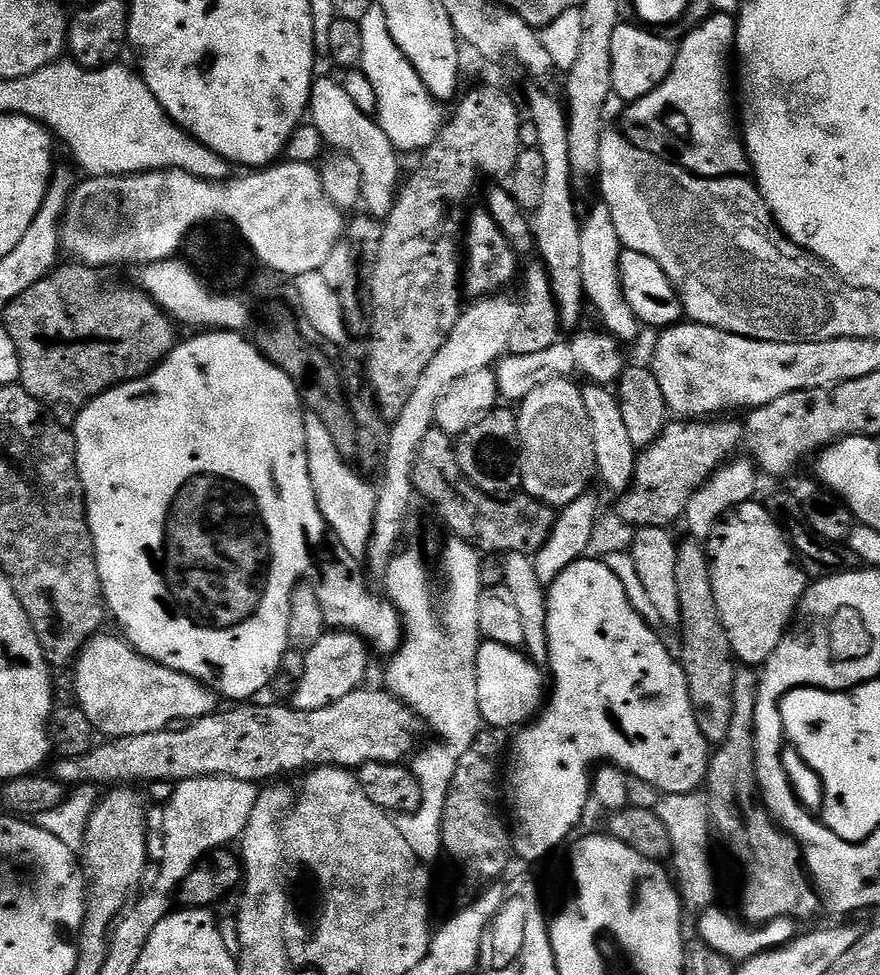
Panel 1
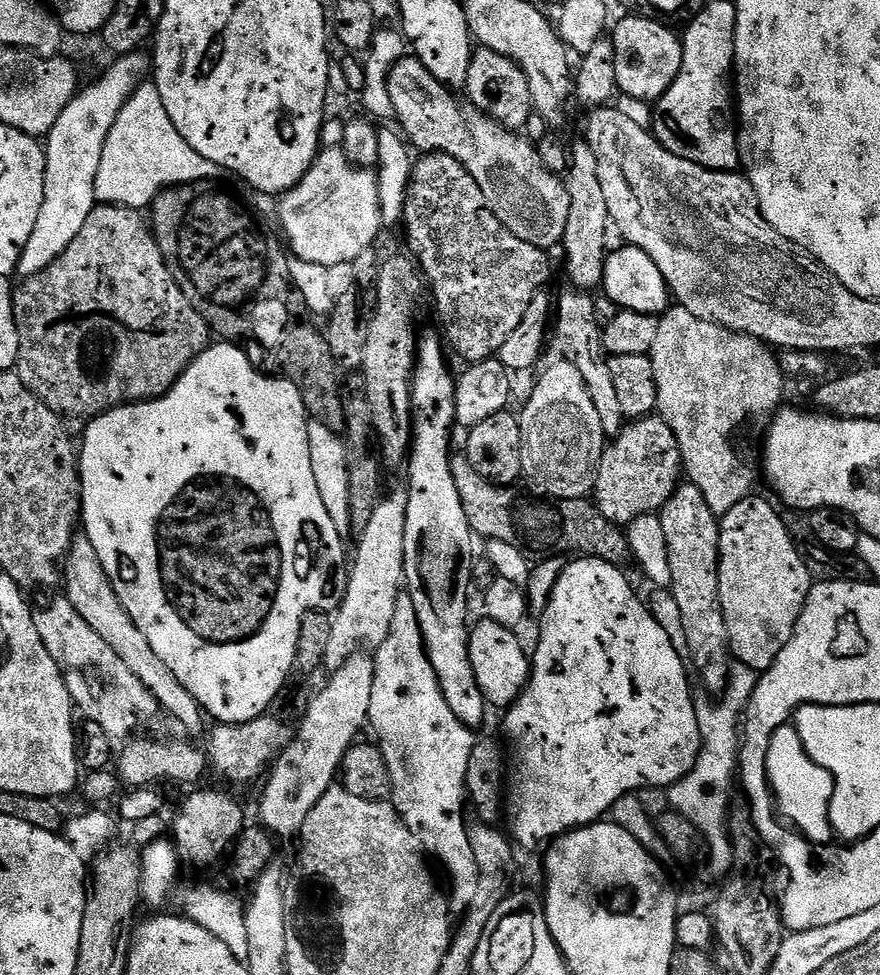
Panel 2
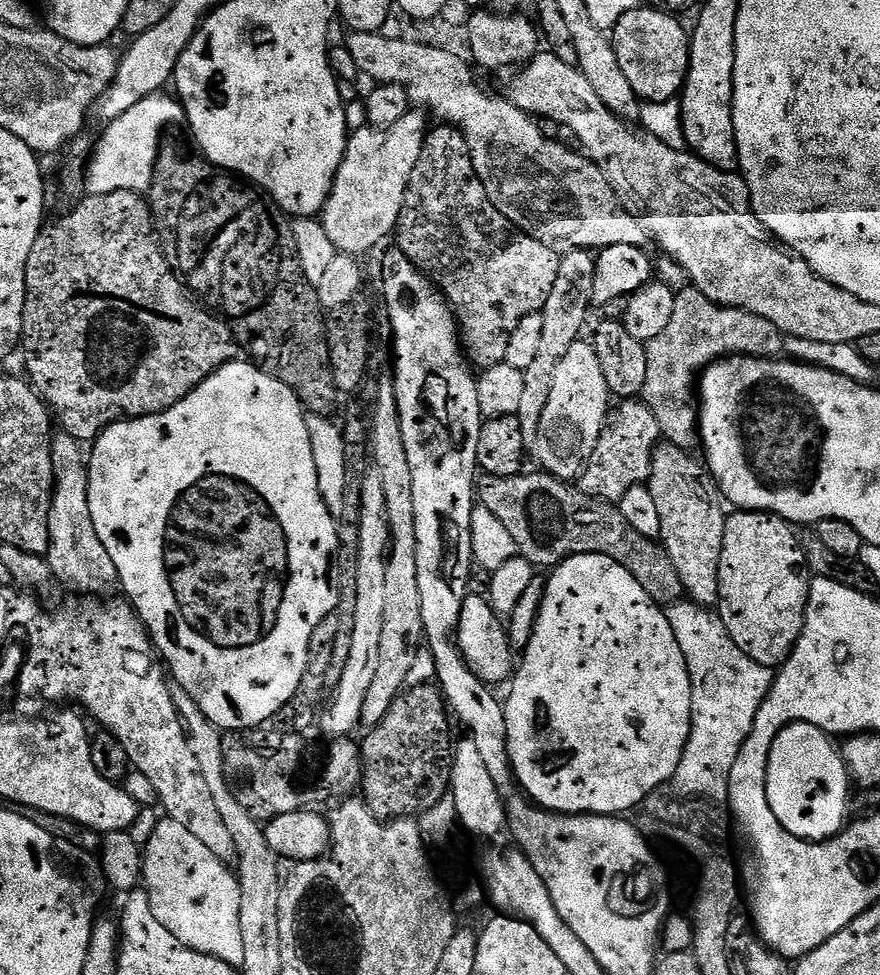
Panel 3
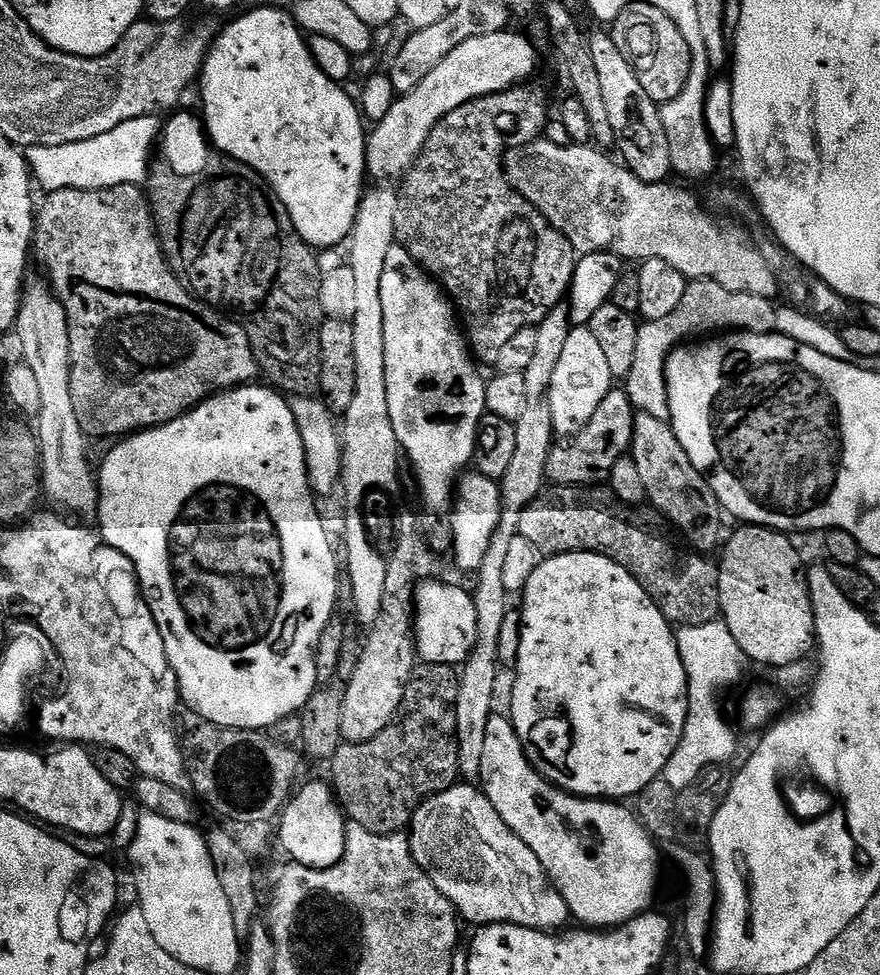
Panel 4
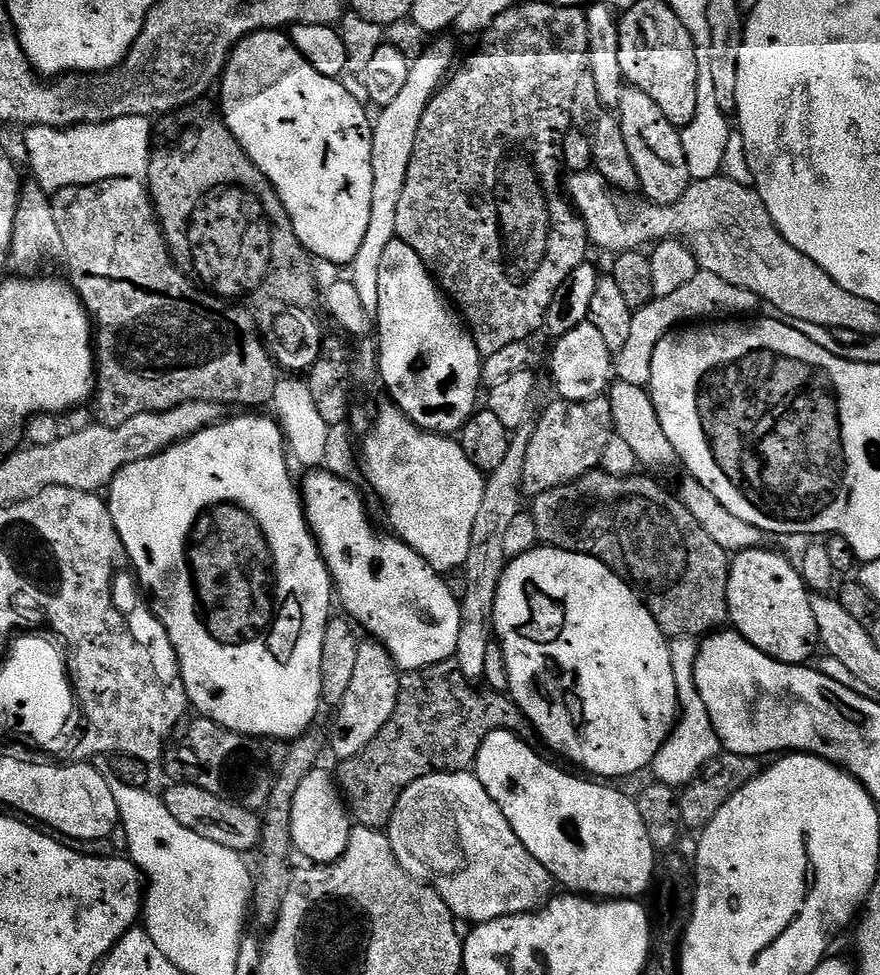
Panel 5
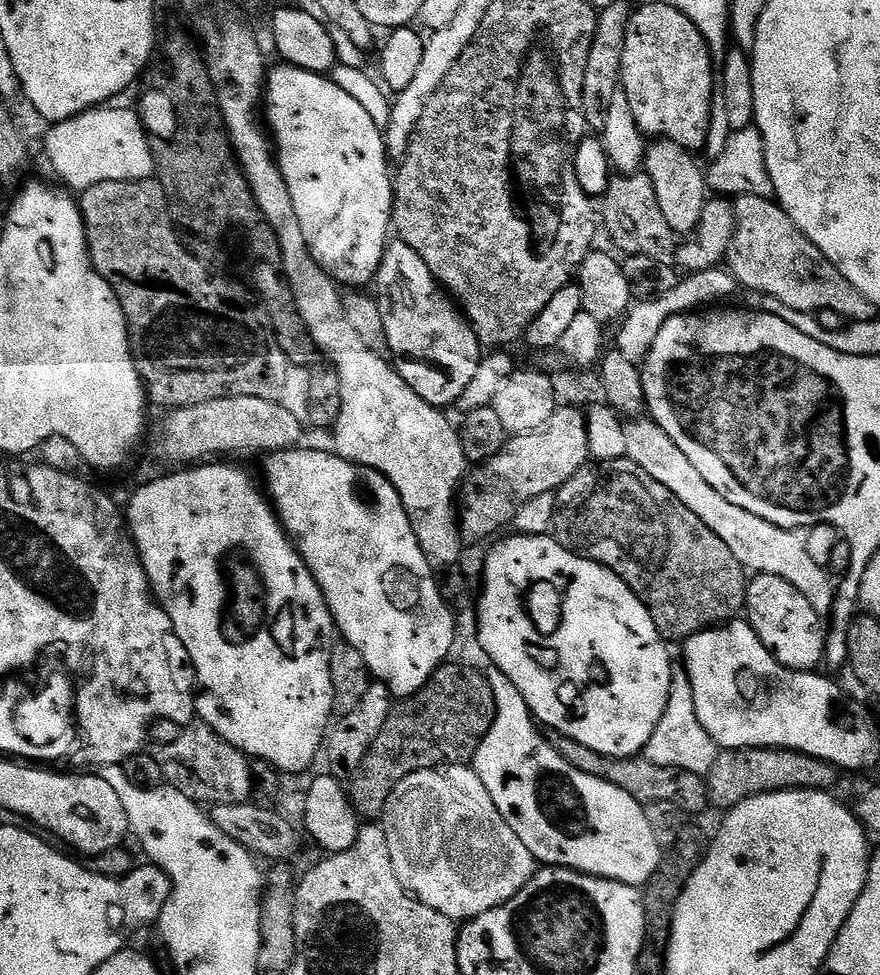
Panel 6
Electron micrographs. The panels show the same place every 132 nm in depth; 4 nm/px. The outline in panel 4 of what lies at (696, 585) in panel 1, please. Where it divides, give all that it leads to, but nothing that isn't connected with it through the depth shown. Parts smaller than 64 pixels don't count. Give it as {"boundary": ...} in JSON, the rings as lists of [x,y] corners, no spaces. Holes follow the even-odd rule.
{"boundary":[[[637,412],[630,455],[646,486],[647,503],[655,508],[677,533],[684,532],[683,539],[695,551],[701,554],[712,554],[712,551],[715,553],[726,536],[726,513],[714,490],[708,485],[707,476],[696,469],[686,450],[682,450],[682,442],[678,442],[671,423],[645,412]]]}

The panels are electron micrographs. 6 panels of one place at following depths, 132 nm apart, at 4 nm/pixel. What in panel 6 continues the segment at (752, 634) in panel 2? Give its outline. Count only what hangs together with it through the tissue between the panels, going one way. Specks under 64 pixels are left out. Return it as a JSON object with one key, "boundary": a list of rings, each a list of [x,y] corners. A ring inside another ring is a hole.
{"boundary":[[[753,575],[748,582],[746,601],[746,623],[758,634],[762,646],[779,664],[793,668],[796,672],[811,672],[819,669],[824,656],[825,621],[810,606],[803,594],[798,594],[786,578]]]}

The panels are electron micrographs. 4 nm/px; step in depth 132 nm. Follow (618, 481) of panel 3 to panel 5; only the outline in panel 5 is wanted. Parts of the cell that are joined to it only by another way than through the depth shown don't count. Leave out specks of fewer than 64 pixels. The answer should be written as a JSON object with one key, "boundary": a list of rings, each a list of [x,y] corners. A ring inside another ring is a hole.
{"boundary":[[[603,394],[586,401],[570,401],[561,398],[554,400],[553,404],[541,414],[540,422],[532,428],[530,450],[526,450],[523,495],[528,498],[546,494],[546,490],[554,490],[558,486],[573,484],[586,473],[597,471],[600,468],[602,454],[606,454],[606,446],[610,446],[616,431],[607,395]]]}

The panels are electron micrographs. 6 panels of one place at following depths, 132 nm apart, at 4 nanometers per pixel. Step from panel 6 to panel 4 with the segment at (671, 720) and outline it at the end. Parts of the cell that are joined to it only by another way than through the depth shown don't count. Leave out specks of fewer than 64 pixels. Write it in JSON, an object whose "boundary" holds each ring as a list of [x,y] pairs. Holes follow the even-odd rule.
{"boundary":[[[723,619],[700,626],[680,626],[675,633],[678,654],[682,654],[688,679],[688,717],[678,750],[674,750],[670,762],[666,762],[662,778],[680,793],[713,766],[727,765],[724,763],[735,754],[736,732],[720,709],[720,695],[743,678],[744,671],[750,668],[750,661],[742,646],[734,642],[734,634],[730,634],[730,626],[726,626]]]}

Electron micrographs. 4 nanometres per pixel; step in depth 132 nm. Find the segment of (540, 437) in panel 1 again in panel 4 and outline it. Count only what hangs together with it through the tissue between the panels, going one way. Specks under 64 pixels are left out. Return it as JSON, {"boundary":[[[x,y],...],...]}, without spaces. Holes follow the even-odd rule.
{"boundary":[[[586,326],[573,327],[570,337],[566,338],[562,359],[558,362],[558,370],[554,370],[554,379],[548,391],[553,433],[557,437],[575,437],[594,416],[613,386],[614,378],[598,338]]]}

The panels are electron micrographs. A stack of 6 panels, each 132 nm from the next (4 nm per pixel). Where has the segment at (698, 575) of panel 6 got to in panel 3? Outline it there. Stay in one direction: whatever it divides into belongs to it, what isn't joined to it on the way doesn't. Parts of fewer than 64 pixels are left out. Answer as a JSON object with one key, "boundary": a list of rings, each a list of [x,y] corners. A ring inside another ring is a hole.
{"boundary":[[[543,470],[535,471],[510,478],[481,475],[478,480],[479,503],[506,526],[519,555],[537,569],[551,570],[571,556],[602,554],[630,570],[655,604],[667,606],[684,596],[682,578],[678,578],[678,570],[674,570],[663,544],[638,534],[622,518],[615,503],[588,496],[575,483],[559,480]]]}

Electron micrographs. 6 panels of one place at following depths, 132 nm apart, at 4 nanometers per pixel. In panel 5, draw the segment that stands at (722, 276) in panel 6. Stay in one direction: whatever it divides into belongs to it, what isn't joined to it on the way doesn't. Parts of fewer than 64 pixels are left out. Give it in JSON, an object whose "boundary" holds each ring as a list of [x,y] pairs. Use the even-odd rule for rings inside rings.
{"boundary":[[[699,269],[694,278],[686,282],[686,285],[677,292],[655,297],[644,308],[633,311],[626,346],[614,356],[615,379],[648,388],[654,362],[654,350],[658,342],[662,342],[662,338],[666,338],[669,332],[689,322],[708,322],[713,318],[744,318],[755,313],[761,304],[762,302],[752,291],[725,282],[719,278],[718,274]]]}

